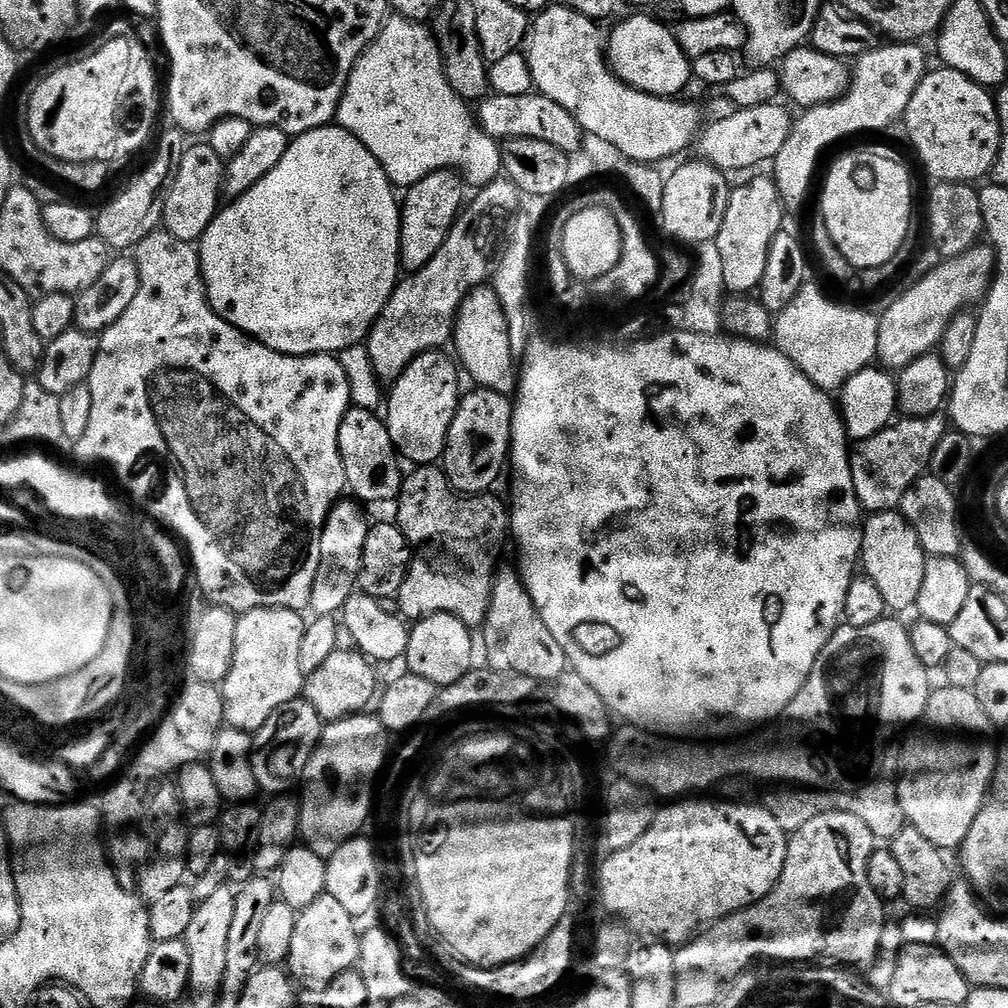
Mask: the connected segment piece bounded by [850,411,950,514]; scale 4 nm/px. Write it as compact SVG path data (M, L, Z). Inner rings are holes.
M943 411L932 416L900 418L878 434L859 441L851 449L854 490L865 513L890 512L900 507L900 499L918 477L929 471L934 446L950 431L950 420Z

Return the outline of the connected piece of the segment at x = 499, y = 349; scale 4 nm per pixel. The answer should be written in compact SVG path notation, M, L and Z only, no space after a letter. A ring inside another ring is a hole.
M483 284L475 287L464 297L456 318L453 321L452 346L456 348L456 358L461 369L474 380L477 387L492 389L503 396L511 397L516 393L518 374L513 364L516 363L511 352L509 328L501 304L491 285Z

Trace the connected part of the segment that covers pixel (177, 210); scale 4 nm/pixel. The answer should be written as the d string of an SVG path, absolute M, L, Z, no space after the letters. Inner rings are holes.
M207 142L189 143L176 161L176 171L159 205L160 224L163 231L174 234L187 244L196 244L201 234L208 229L222 204L222 187L224 184L225 157L214 154Z

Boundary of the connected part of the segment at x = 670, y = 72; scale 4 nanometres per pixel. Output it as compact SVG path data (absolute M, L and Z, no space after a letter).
M648 14L628 16L606 36L606 59L619 80L651 96L676 98L693 79L692 60L676 40L675 31Z

